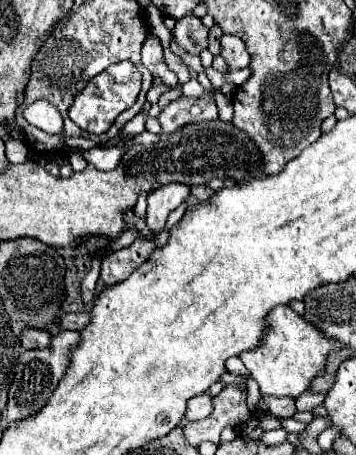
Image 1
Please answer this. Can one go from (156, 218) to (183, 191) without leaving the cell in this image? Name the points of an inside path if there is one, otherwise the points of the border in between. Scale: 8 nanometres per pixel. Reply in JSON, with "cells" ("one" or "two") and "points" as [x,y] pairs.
{"cells":"one","points":[[162,208],[170,205]]}

